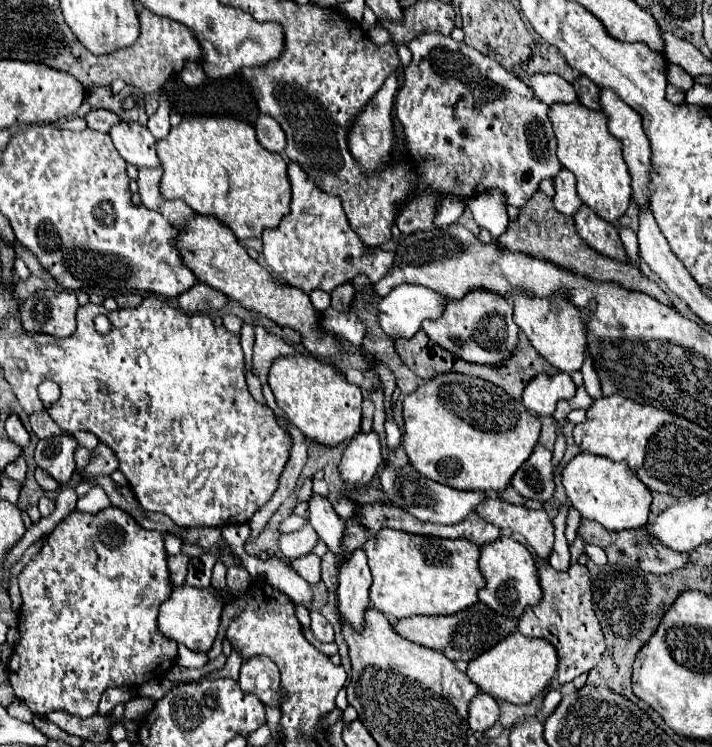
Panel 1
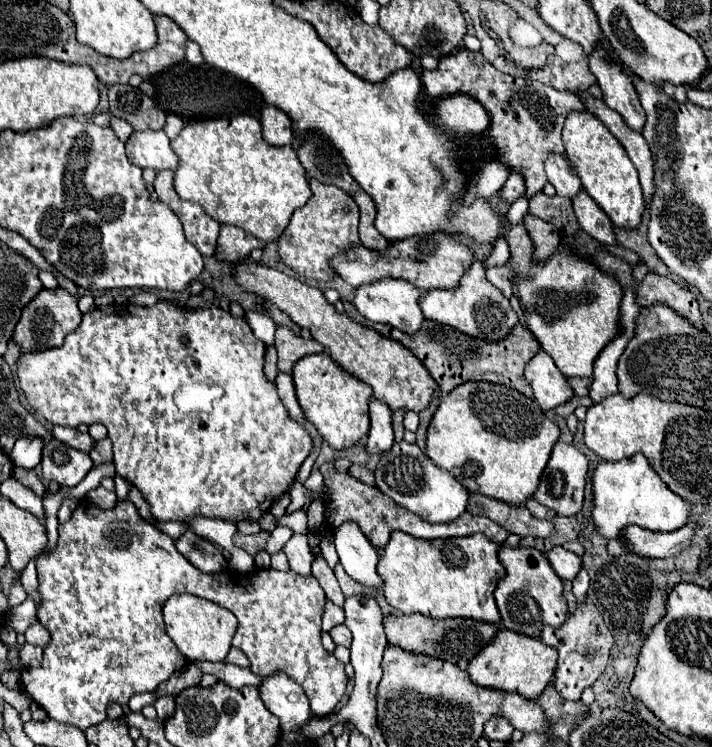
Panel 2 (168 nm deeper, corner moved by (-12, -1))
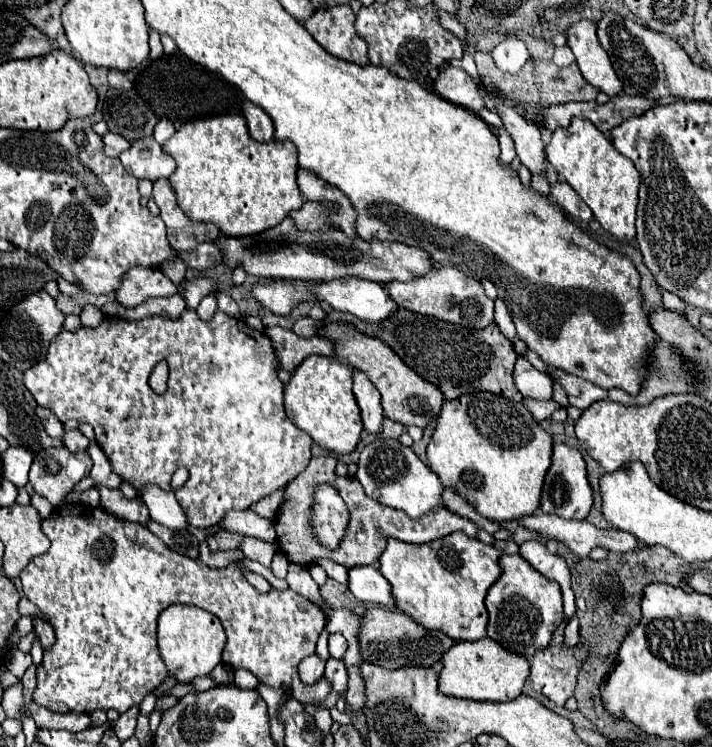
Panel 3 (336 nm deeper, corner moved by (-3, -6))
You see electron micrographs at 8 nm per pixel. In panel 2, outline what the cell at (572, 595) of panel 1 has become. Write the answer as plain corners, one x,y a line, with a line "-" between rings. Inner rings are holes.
588,598
586,604
578,604
574,614
568,614
566,622
560,628
552,628
552,626
544,628
542,642
558,650
558,664
556,664
554,682
552,682
556,692
564,700
578,700
582,690
592,686
604,672
614,640
600,616
600,612

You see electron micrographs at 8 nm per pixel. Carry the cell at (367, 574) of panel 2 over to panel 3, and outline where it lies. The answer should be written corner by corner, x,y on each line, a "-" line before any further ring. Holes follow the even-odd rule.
355,567
349,569
349,591
363,603
393,605
391,585
375,567

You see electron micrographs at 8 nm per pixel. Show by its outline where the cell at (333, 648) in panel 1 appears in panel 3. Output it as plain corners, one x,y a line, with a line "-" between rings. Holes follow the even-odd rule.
327,659
327,667
325,667
325,677
331,681
333,691
337,693
345,693
347,689
347,679
345,679
345,665
341,659

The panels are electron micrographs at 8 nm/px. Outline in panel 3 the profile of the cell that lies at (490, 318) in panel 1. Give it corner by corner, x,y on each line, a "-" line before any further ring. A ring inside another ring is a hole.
437,265
433,271
429,271
423,277
417,277
407,283
393,281
385,287
391,299
407,311
431,315
435,319
457,323
469,329
485,329
487,325
493,323
493,299
485,295
481,283
475,277
465,275
461,269
453,265

